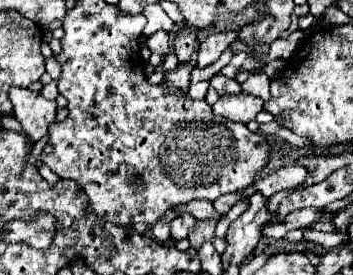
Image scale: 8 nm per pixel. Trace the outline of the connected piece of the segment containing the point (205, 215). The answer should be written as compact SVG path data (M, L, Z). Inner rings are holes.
M197 200L197 202L185 204L185 206L179 206L179 208L175 208L175 210L169 210L161 220L163 220L163 222L171 222L175 216L179 216L179 214L183 214L183 212L193 214L197 220L221 220L221 218L225 216L225 214L219 214L211 202Z

